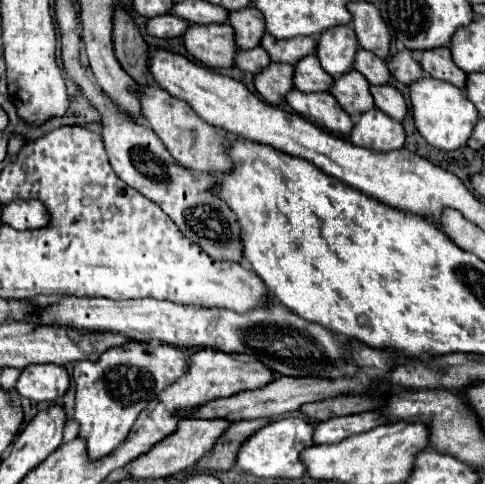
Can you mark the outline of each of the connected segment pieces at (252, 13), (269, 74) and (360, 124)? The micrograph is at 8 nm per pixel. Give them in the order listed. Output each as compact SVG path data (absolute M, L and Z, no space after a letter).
M252 6L238 12L230 12L230 26L236 32L236 44L244 50L260 46L262 34L266 32L264 16Z
M272 62L268 68L264 68L254 78L254 86L268 104L284 106L288 90L294 88L292 78L294 78L294 66L284 66L284 64Z
M370 110L362 114L362 118L354 124L350 140L356 146L386 154L404 146L406 132L400 122L388 118L388 114L382 110Z

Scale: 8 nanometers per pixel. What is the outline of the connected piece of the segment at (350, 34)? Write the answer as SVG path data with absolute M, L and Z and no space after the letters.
M352 24L346 26L334 26L320 34L320 48L318 48L318 60L322 68L336 76L342 76L354 68L354 58L358 50L358 38L352 28Z

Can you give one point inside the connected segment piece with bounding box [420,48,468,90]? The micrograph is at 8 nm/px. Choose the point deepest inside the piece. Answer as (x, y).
(438, 63)

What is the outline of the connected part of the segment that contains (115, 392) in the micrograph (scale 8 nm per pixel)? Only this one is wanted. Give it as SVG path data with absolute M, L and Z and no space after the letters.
M126 342L124 346L108 348L98 362L76 362L74 366L74 382L76 382L76 406L74 418L80 424L78 438L86 442L90 462L96 462L108 456L130 432L138 414L156 398L166 386L174 384L180 376L188 372L188 354L176 346L160 344L160 342Z

